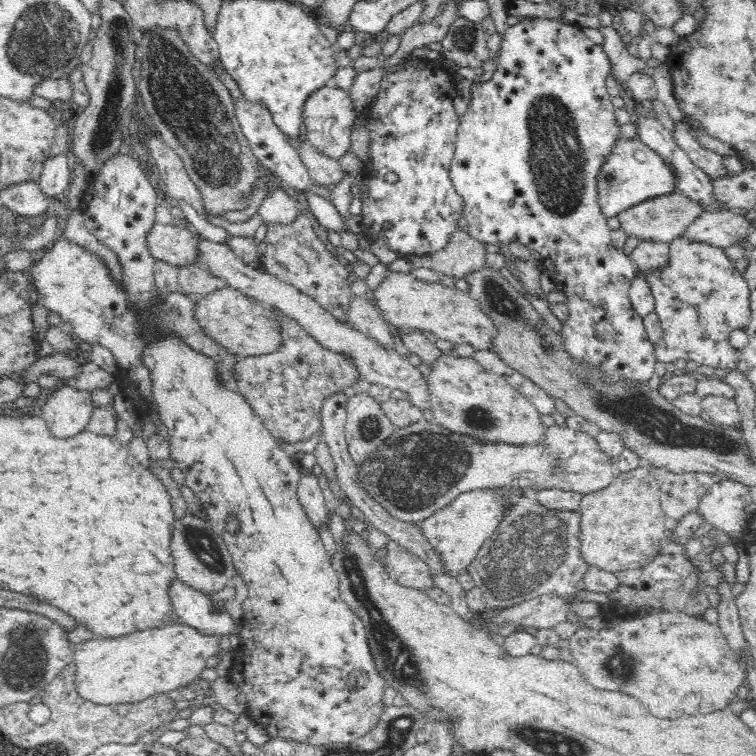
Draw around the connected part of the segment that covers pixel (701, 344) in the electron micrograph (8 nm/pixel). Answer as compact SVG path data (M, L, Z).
M682 236L670 244L671 258L668 266L658 273L644 273L649 280L655 311L659 316L664 336L655 346L655 356L659 362L695 362L715 369L722 368L727 372L736 369L741 358L741 350L730 345L730 334L734 330L745 330L750 318L750 290L747 288L743 274L734 270L734 262L729 260L719 247L702 243L688 243Z

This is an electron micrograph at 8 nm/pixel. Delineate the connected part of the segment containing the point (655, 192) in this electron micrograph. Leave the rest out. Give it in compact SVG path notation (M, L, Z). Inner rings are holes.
M619 138L611 148L611 152L605 158L600 172L597 174L598 205L604 217L619 217L621 213L640 202L652 200L674 194L676 188L676 171L672 165L664 161L655 150L652 150L640 138Z

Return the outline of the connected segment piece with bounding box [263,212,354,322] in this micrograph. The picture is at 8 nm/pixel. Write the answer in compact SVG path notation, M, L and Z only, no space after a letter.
M301 212L294 222L288 224L269 224L266 243L266 264L263 271L270 272L279 280L296 286L308 296L314 298L332 315L346 322L345 314L354 295L347 282L349 269L341 259L337 260L326 249L322 240L314 234L312 222Z

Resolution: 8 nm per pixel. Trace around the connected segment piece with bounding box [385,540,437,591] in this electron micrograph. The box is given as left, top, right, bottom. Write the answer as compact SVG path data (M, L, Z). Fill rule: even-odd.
M394 540L388 543L386 549L385 565L392 579L410 589L430 591L437 588L424 559Z

